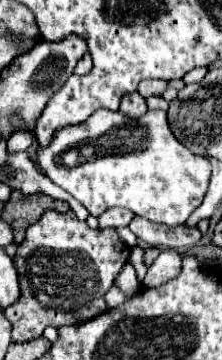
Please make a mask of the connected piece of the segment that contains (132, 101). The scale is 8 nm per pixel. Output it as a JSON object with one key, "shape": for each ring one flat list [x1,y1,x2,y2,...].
{"shape":[[133,92,133,94,123,96,119,110,131,118,137,118,137,116,143,116,147,112,147,104,139,92]]}

